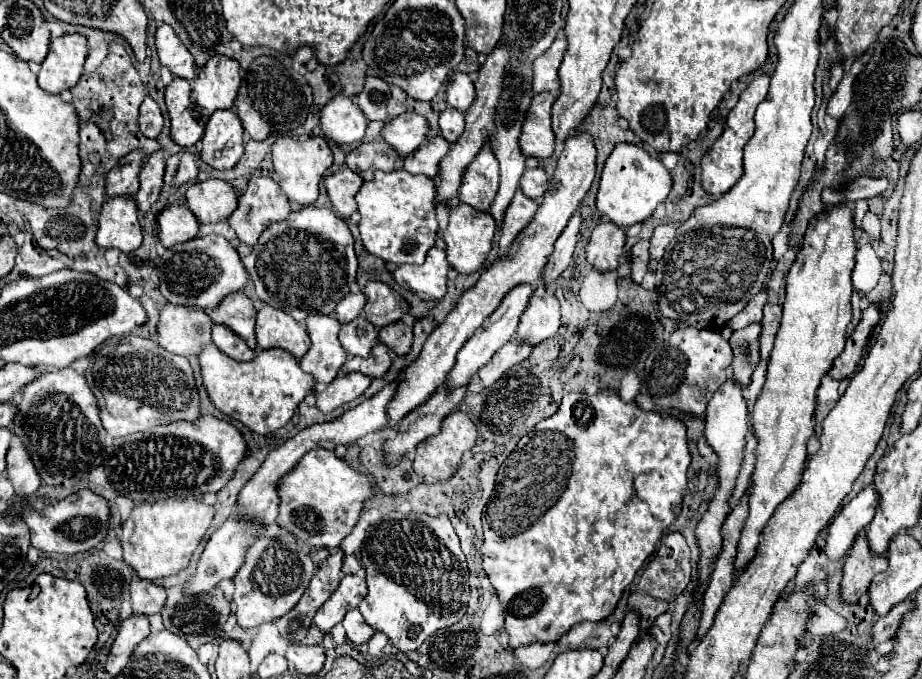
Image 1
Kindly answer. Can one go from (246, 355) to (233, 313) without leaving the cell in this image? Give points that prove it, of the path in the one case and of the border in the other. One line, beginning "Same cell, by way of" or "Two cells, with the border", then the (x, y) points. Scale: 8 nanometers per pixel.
Two cells, with the border (213, 324), (228, 327), (228, 329), (231, 329), (236, 335), (244, 339), (248, 347), (256, 351)

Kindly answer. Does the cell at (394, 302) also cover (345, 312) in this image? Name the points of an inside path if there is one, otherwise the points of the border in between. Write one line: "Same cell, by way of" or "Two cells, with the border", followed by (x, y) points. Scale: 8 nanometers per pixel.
Two cells, with the border (363, 292), (366, 294), (367, 297), (367, 303), (364, 307), (363, 314)

